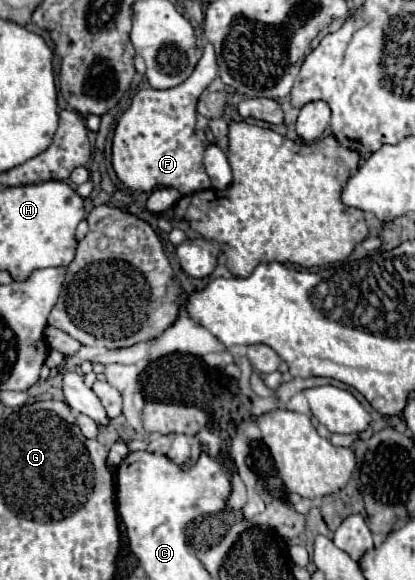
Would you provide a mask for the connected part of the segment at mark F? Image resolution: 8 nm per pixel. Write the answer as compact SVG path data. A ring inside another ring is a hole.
M208 43L194 73L184 83L164 91L146 87L134 95L132 105L120 117L112 139L112 165L118 179L126 187L146 193L156 187L174 187L180 191L180 195L210 187L210 179L202 163L204 143L196 139L194 125L198 97L216 75L216 55Z

